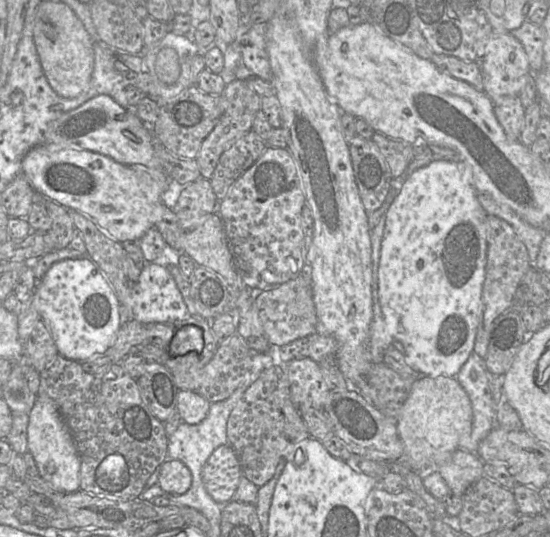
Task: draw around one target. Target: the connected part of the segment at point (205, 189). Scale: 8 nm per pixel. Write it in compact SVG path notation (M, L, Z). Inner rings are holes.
M202 177L177 191L166 191L163 203L172 209L184 231L197 227L206 216L218 213L218 199L210 181Z

